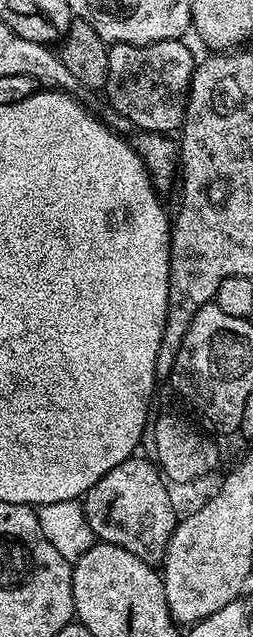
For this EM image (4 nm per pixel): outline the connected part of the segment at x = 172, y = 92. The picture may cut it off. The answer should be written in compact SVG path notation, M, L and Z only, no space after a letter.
M182 39L178 40L162 40L161 42L153 42L152 44L112 44L107 49L107 57L109 58L109 74L107 75L107 86L105 95L107 100L111 103L111 108L115 112L120 112L125 119L131 124L136 124L136 129L145 132L161 132L164 134L178 133L179 129L183 127L183 115L187 109L187 91L191 89L191 79L197 67L196 57L191 57L189 49L183 45Z

